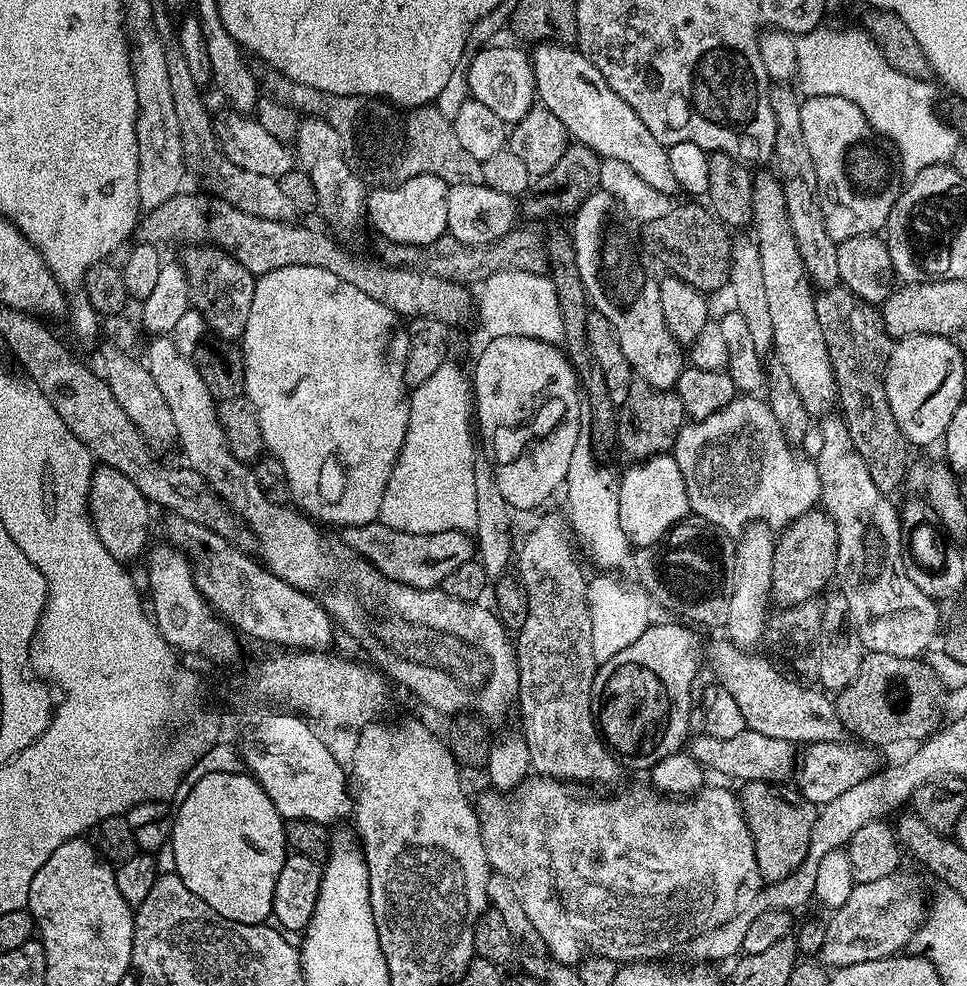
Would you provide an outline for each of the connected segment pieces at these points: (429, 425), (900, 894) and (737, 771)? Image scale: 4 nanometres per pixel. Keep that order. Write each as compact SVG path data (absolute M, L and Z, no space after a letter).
M447 365L439 367L437 373L426 378L422 385L411 389L408 405L410 406L410 422L406 430L404 445L398 454L395 466L392 468L390 482L386 482L386 494L382 494L379 523L410 534L434 534L435 532L446 532L448 530L471 533L476 527L476 519L478 518L478 510L474 506L474 458L478 452L477 449L472 449L474 424L472 421L472 395L469 379L465 376L465 373L463 376L460 371L450 370Z
M903 874L877 878L874 882L862 882L856 884L850 898L831 913L826 920L826 942L818 954L819 963L829 969L849 968L858 962L870 962L871 960L884 960L887 956L895 956L903 953L904 948L913 943L914 937L926 915L926 904L912 893L912 884Z
M747 730L727 739L712 738L705 734L693 735L686 751L698 761L701 768L722 770L725 774L730 774L733 782L750 780L784 782L787 781L784 779L788 775L788 779L793 775L798 764L798 748L795 743L782 741L779 738L766 738L766 734Z

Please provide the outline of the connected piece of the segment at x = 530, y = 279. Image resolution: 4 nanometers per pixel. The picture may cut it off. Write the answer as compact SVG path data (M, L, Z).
M520 270L500 271L481 283L480 290L478 312L492 318L493 335L532 337L557 346L563 343L561 307L549 275Z

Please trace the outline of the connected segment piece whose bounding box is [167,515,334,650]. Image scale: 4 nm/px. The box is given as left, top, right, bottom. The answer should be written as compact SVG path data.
M169 515L167 519L167 539L187 556L196 578L196 589L202 593L212 611L227 621L241 637L249 636L250 639L261 640L264 644L281 644L281 649L284 650L328 650L333 647L334 621L317 597L309 596L307 592L282 582L282 578L268 571L259 559L252 557L251 560L245 549L238 548L226 538L214 534L214 530L206 530L206 526L198 526L198 522L190 522L181 516Z

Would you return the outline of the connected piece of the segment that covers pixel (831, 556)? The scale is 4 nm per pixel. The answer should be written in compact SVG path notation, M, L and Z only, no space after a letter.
M819 507L792 521L779 533L773 550L773 582L771 599L780 608L789 608L807 600L815 600L836 574L838 530L827 512Z

